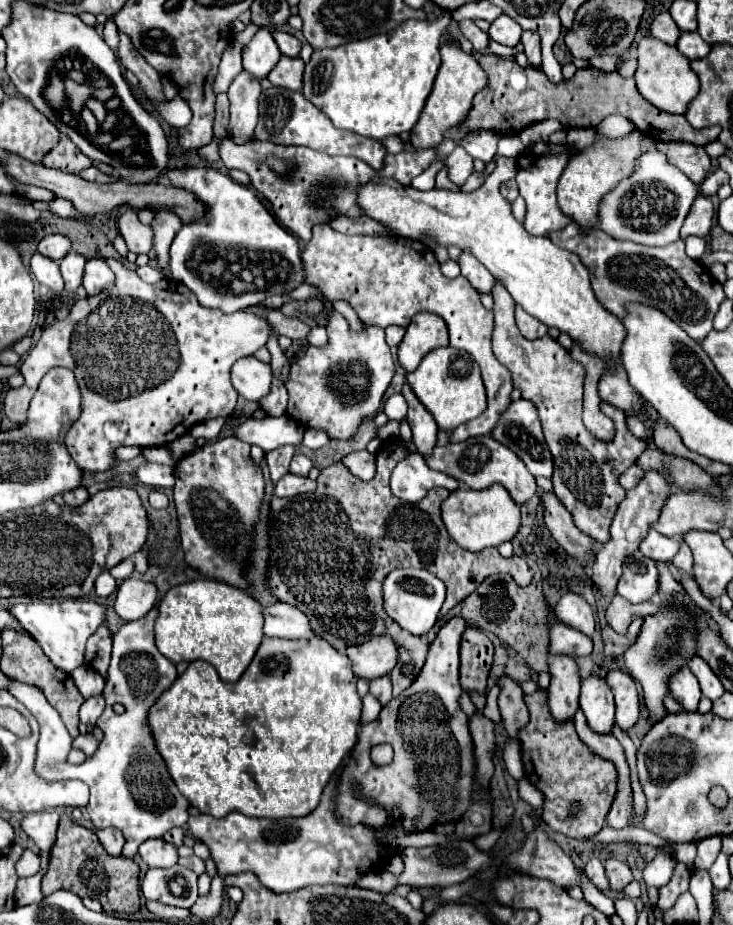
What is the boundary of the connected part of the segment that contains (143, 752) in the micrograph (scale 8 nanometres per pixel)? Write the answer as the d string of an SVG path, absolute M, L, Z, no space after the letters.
M152 608L146 616L124 624L114 634L112 662L108 668L108 682L102 690L106 708L98 718L98 726L104 730L104 740L98 744L98 750L84 760L84 764L72 766L66 762L68 752L72 749L72 737L67 728L50 708L48 700L36 686L18 684L12 680L8 692L18 698L30 714L40 724L40 740L36 750L34 772L44 780L64 781L82 780L90 786L90 802L86 806L96 828L114 826L124 832L126 844L122 854L134 858L138 846L148 838L160 838L170 828L182 828L188 822L190 802L180 794L166 762L156 750L150 726L146 724L148 710L152 704L168 690L176 680L176 666L166 660L154 644L154 620L158 610Z

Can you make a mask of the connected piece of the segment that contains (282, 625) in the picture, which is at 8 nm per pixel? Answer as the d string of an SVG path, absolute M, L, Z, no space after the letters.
M274 602L262 606L264 614L264 636L276 636L276 638L310 638L312 628L308 624L308 618L298 608Z

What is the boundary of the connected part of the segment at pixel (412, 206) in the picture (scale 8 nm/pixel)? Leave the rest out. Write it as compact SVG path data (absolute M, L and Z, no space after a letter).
M496 156L496 170L486 178L484 186L474 192L450 192L438 188L416 190L412 186L402 186L392 178L374 176L358 188L356 204L364 216L380 222L394 236L432 242L432 248L458 246L460 250L468 250L528 314L542 320L548 328L554 326L560 332L570 334L586 352L600 356L604 362L608 356L620 358L618 352L626 330L616 316L610 316L610 312L598 304L590 288L588 268L578 256L558 248L548 238L530 236L512 216L510 202L500 194L500 186L506 180L512 180L516 172L516 158Z

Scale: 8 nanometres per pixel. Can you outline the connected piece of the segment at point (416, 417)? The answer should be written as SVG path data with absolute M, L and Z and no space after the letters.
M406 382L402 386L402 394L408 402L408 424L412 428L412 434L414 434L414 444L418 448L420 454L426 454L426 452L432 452L434 444L436 444L436 434L438 434L438 426L434 424L434 418L430 416L430 412L424 408L424 404L414 396L410 384Z

